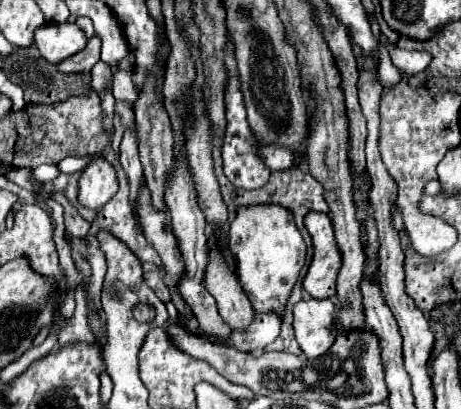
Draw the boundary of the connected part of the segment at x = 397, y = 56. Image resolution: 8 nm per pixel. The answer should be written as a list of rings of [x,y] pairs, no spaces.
[[[383,37],[383,41],[389,47],[393,65],[399,71],[405,71],[405,73],[421,73],[431,63],[431,57],[427,55],[427,51],[401,51],[401,49],[395,49],[395,45],[387,43],[385,37]]]

